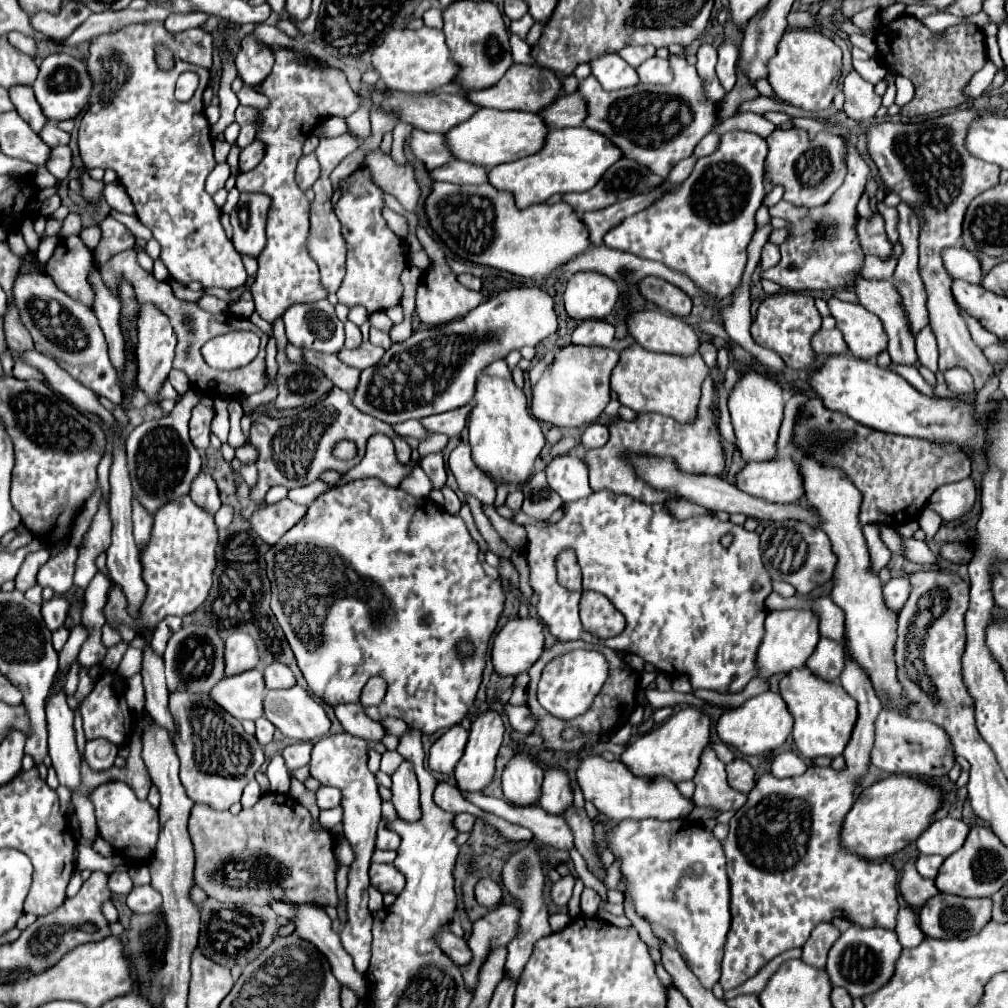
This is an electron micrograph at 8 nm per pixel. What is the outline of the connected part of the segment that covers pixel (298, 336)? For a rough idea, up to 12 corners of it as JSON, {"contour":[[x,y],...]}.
{"contour":[[329,300],[289,306],[297,348],[337,354],[343,322]]}

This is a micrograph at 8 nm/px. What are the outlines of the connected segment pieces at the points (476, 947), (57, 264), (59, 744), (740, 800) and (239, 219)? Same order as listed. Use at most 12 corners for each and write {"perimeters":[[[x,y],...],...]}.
{"perimeters":[[[499,904],[473,924],[473,958],[459,966],[467,990],[487,954],[517,934],[519,908]],[[79,236],[59,240],[47,274],[59,290],[93,306],[93,252]],[[63,688],[47,702],[49,756],[59,782],[77,790],[79,750]],[[711,744],[699,758],[695,806],[741,808],[745,794],[729,788],[725,764]],[[241,194],[231,212],[231,240],[257,258],[267,244],[271,198]]]}

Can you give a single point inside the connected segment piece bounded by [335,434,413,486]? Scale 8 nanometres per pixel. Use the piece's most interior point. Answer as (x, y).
(379, 462)

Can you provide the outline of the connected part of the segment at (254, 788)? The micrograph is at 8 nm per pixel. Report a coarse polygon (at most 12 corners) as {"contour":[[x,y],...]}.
{"contour":[[253,782],[243,792],[241,806],[251,808],[259,798],[259,784]]}

